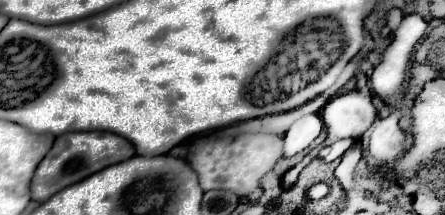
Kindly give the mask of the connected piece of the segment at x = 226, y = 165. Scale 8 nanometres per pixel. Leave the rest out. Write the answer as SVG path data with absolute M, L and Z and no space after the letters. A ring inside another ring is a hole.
M250 132L228 138L200 138L196 140L186 156L186 162L196 170L200 178L200 186L204 192L208 190L228 190L238 198L246 198L260 190L262 178L276 166L278 160L284 158L284 136L266 134L266 132ZM246 182L260 182L258 188L242 188Z

